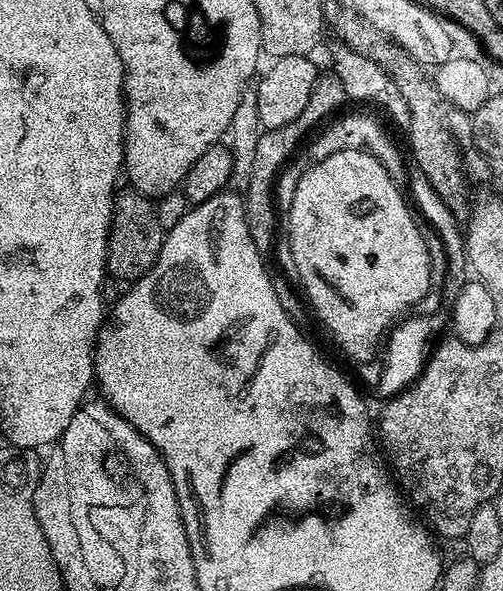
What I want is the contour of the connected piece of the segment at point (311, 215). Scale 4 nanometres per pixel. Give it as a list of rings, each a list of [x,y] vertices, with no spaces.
[[[340,151],[331,153],[323,161],[309,165],[309,168],[297,179],[297,184],[293,187],[293,196],[289,199],[289,255],[293,258],[293,267],[297,270],[297,275],[301,278],[301,283],[305,286],[305,295],[309,298],[309,303],[313,306],[315,314],[321,318],[321,323],[333,334],[333,339],[345,350],[345,355],[349,359],[354,359],[354,364],[367,362],[378,354],[377,346],[382,346],[383,336],[406,314],[413,309],[420,298],[427,293],[428,282],[431,281],[431,261],[428,257],[429,243],[421,236],[421,231],[417,228],[417,223],[413,220],[410,204],[402,188],[397,187],[391,177],[387,177],[387,169],[375,157],[371,157],[366,151]]]

